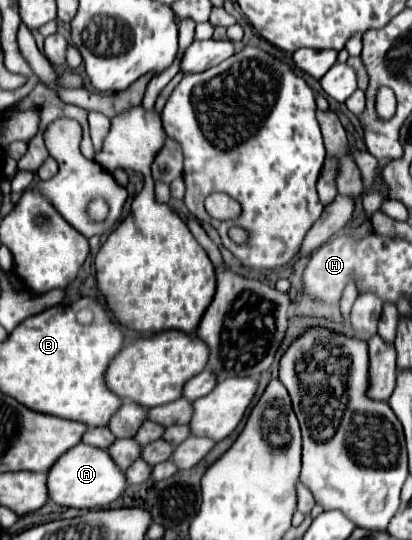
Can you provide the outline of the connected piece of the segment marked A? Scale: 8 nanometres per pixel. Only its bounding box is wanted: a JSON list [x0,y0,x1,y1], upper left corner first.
[47,445,127,509]

